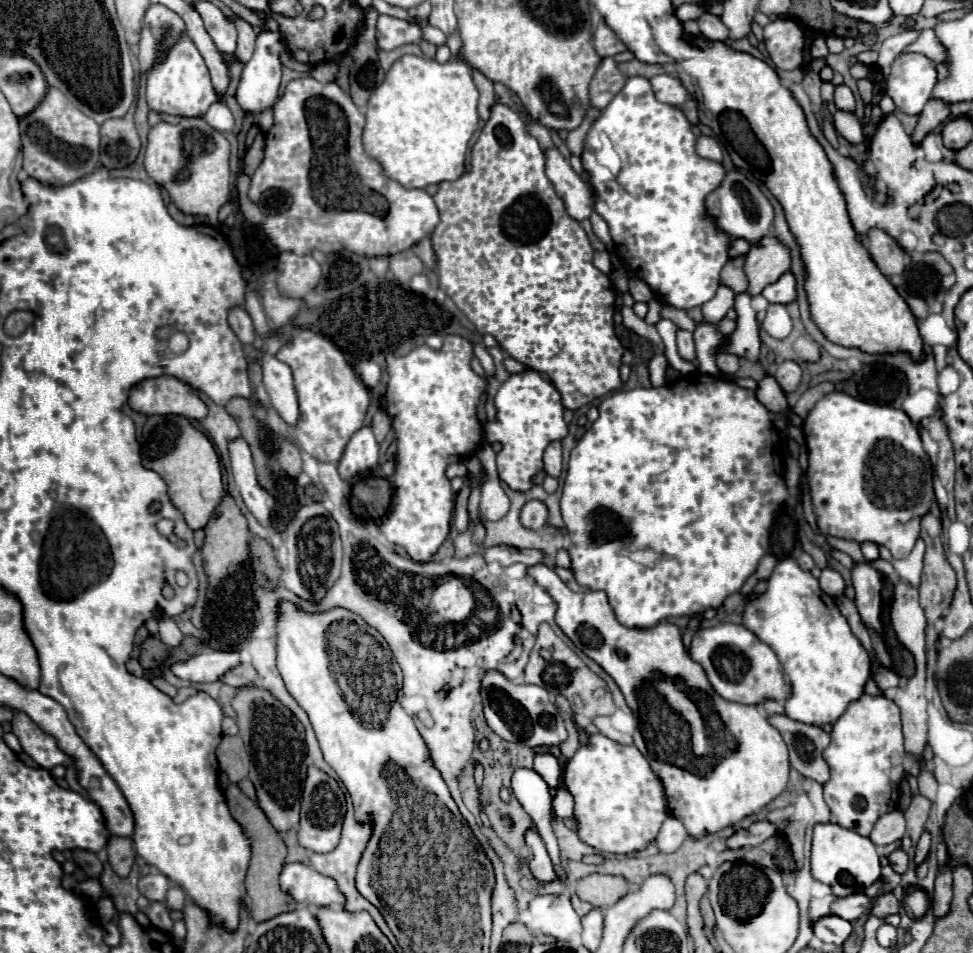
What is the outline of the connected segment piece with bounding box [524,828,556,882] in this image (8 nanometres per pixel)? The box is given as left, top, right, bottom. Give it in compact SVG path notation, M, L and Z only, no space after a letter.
M528 828L524 834L526 840L526 850L528 850L528 860L530 860L530 870L538 880L554 880L554 864L548 856L548 850L542 842L542 838L538 836L538 832L534 828Z

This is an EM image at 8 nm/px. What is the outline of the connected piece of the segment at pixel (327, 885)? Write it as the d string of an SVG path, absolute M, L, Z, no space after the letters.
M284 864L280 874L280 886L296 902L306 900L312 906L332 906L344 904L344 896L338 892L338 886L328 876L318 874L312 866L306 864Z

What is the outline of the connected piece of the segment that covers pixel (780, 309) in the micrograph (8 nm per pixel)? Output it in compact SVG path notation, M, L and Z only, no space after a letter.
M770 304L766 318L762 322L762 328L772 336L772 338L786 338L792 332L792 320L788 316L788 310L784 304Z

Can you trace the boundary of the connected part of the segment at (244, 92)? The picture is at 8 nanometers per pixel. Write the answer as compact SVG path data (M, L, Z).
M260 30L258 38L256 38L256 50L252 60L244 66L242 78L240 78L240 86L236 92L236 100L240 104L240 108L252 116L262 114L264 110L274 108L276 100L278 100L278 88L280 88L280 76L282 76L282 62L280 62L280 54L284 52L284 40L278 32L272 30Z

